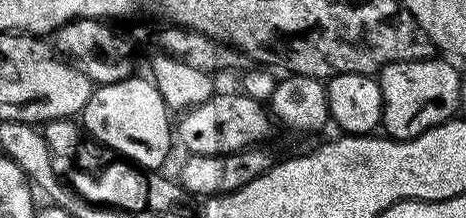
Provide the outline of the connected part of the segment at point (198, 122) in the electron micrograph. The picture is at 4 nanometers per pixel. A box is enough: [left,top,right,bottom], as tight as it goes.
[173,91,273,157]

